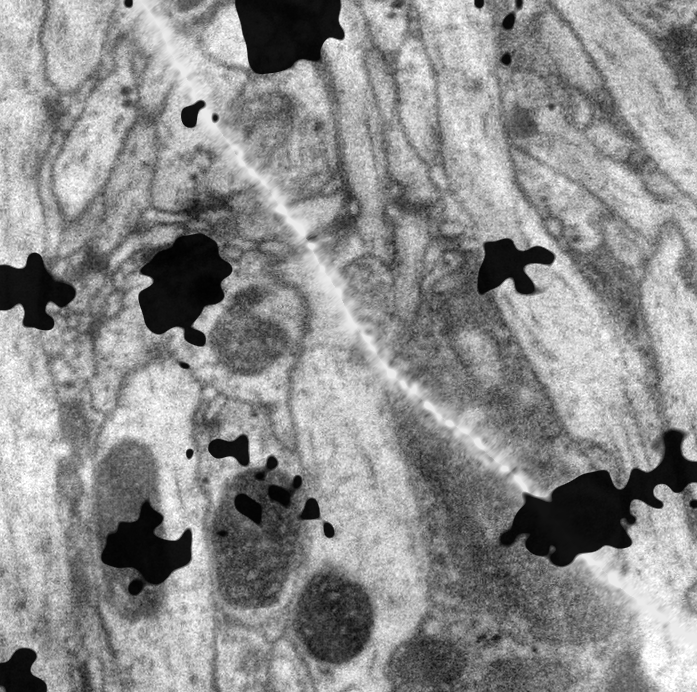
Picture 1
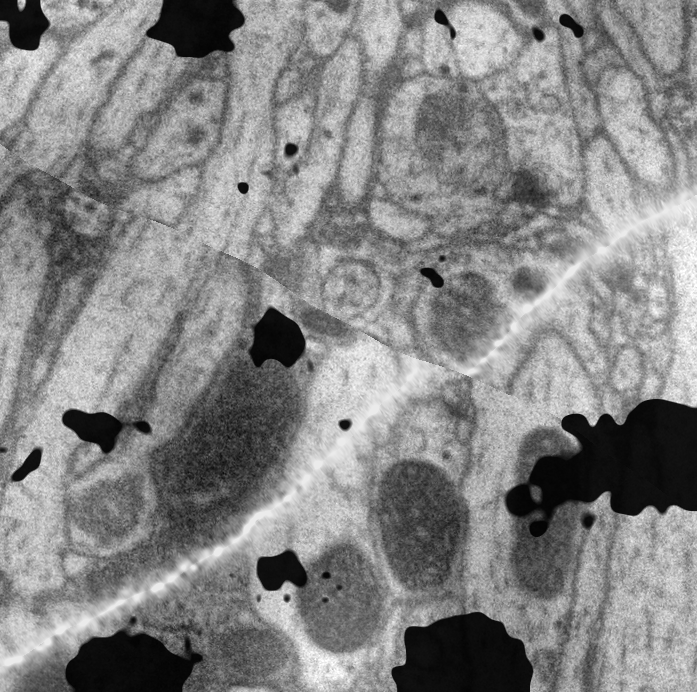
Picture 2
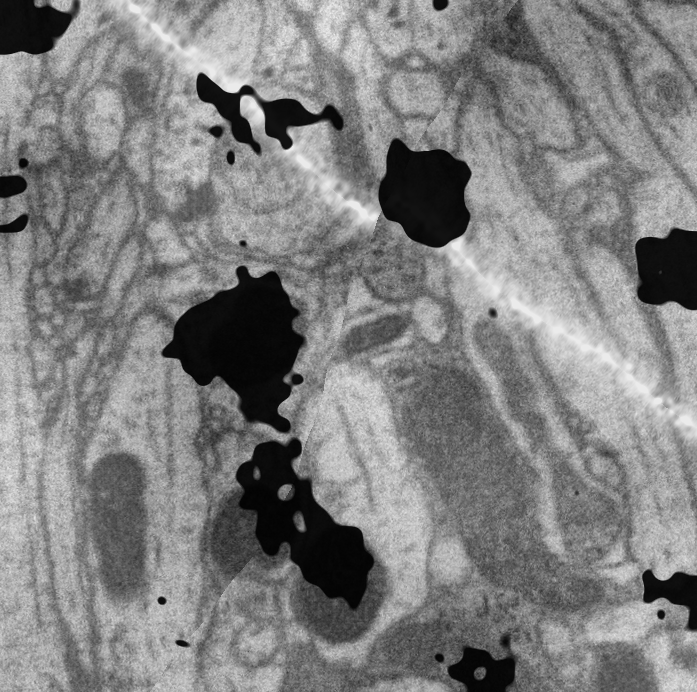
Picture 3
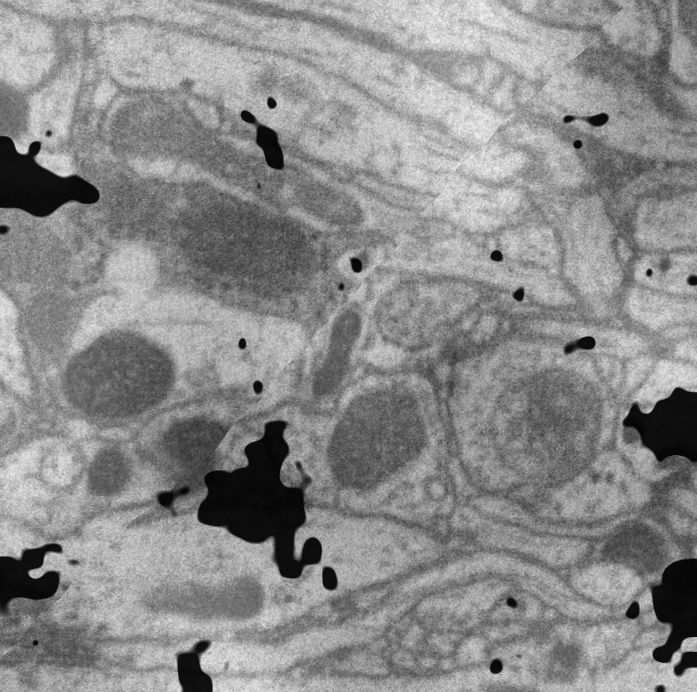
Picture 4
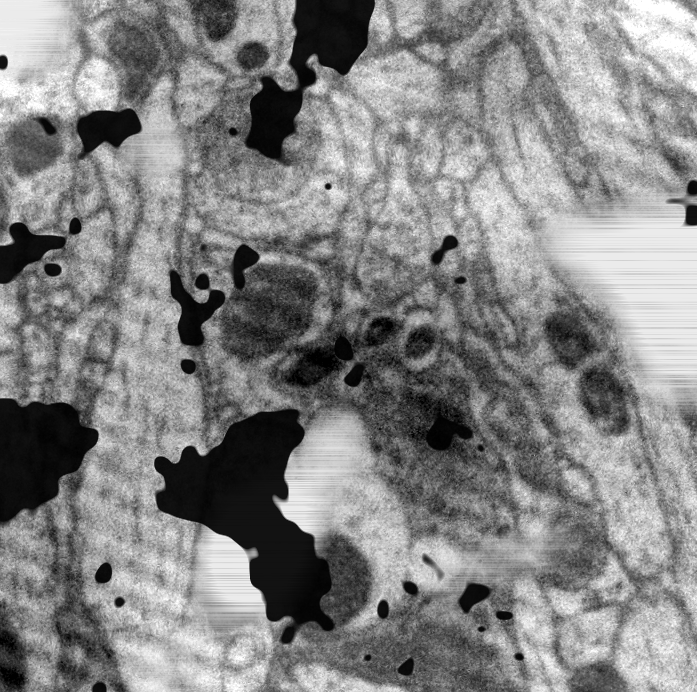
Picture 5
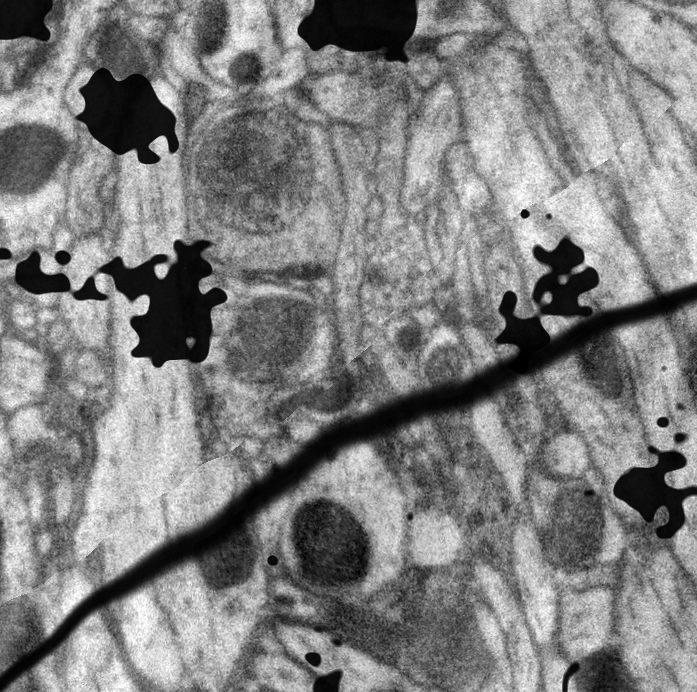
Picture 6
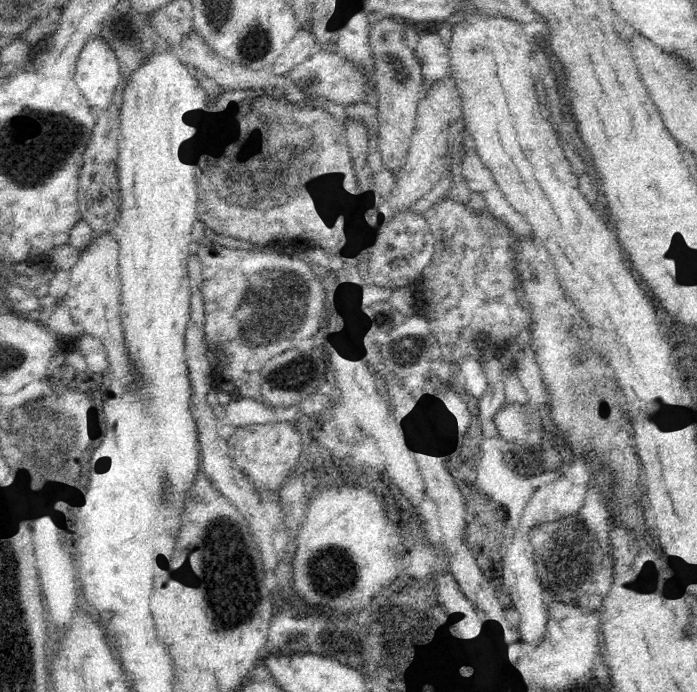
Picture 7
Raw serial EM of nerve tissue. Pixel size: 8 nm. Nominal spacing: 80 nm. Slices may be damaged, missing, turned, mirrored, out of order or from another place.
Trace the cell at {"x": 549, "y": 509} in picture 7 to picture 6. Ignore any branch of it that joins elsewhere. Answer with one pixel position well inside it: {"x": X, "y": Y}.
{"x": 569, "y": 454}

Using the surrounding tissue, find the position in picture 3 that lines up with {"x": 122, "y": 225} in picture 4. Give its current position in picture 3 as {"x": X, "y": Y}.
{"x": 492, "y": 563}

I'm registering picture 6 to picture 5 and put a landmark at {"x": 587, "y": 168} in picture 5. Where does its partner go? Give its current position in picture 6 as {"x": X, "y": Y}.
{"x": 608, "y": 175}

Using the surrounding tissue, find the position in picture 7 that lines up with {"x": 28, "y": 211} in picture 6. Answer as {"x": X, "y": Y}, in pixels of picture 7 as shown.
{"x": 38, "y": 198}

